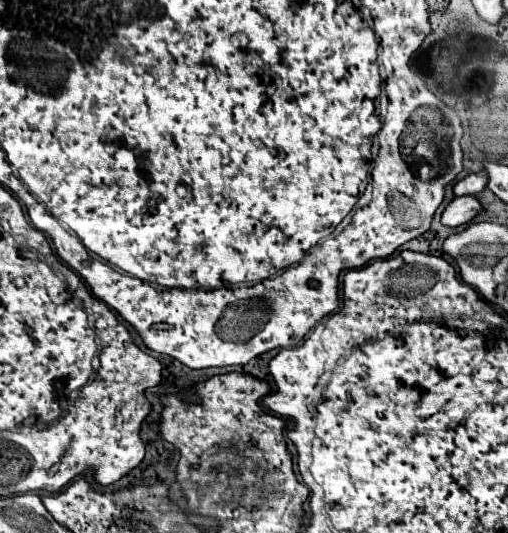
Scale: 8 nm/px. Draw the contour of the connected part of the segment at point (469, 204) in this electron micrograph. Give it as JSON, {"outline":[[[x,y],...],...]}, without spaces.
{"outline":[[[459,196],[451,204],[447,204],[441,222],[449,228],[459,228],[463,224],[469,224],[481,210],[483,206],[475,196]]]}

